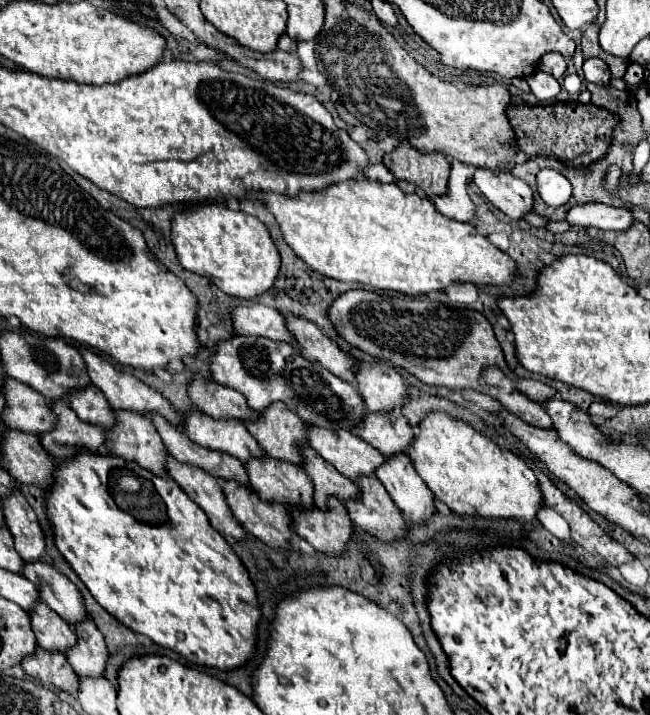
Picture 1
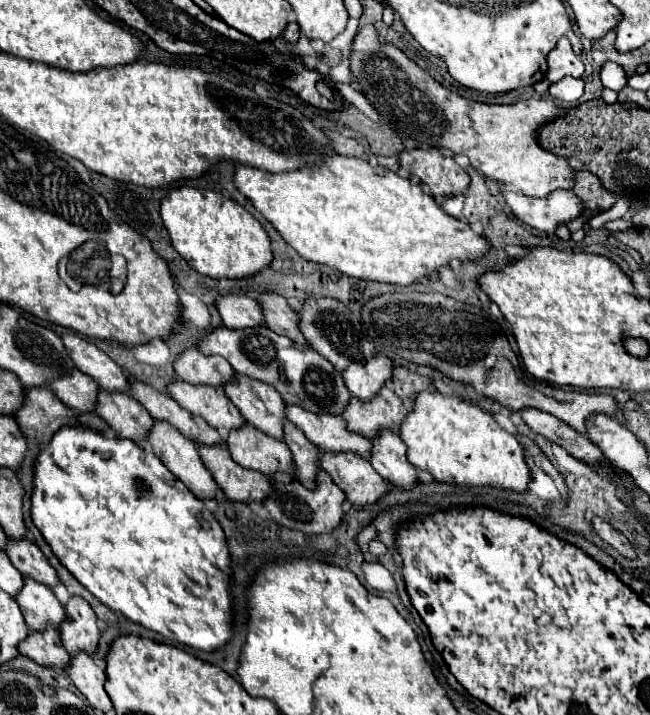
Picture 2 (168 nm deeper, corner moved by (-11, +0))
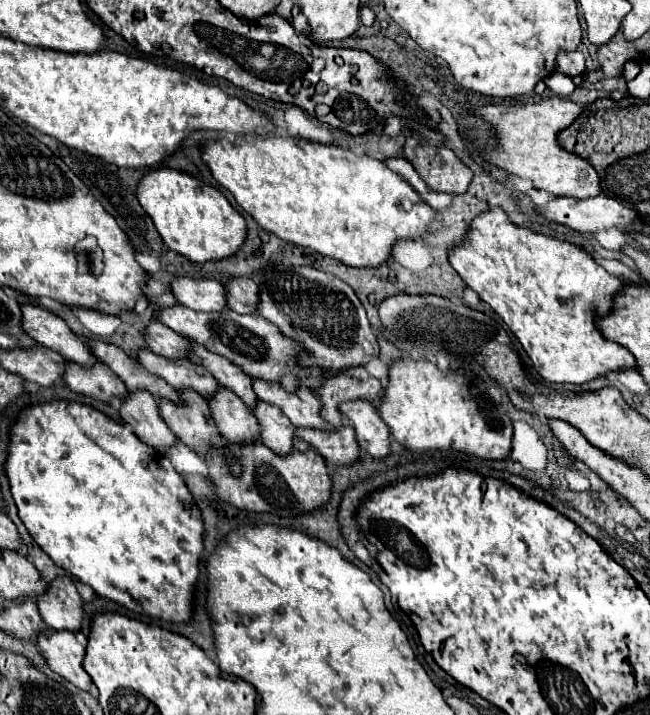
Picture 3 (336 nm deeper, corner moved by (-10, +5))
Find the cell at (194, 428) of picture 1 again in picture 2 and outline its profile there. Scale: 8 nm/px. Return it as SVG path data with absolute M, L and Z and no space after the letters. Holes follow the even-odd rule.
M174 380L168 384L168 394L186 410L202 416L212 428L238 428L244 424L242 414L228 400L222 386L196 386L184 380Z

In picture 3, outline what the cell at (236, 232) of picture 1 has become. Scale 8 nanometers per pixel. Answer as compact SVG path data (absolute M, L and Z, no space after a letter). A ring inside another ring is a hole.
M171 167L151 171L137 187L137 199L151 215L163 243L193 263L221 261L235 255L247 239L243 215L231 207L219 189Z

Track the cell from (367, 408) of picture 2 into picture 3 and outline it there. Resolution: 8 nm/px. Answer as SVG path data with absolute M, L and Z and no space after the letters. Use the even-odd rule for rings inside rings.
M355 367L349 371L341 371L339 375L327 373L325 385L319 389L321 401L323 401L323 419L339 429L339 425L345 425L347 417L339 411L339 405L345 401L369 401L375 407L381 405L383 401L385 387L381 385L379 379L369 375L365 367Z

